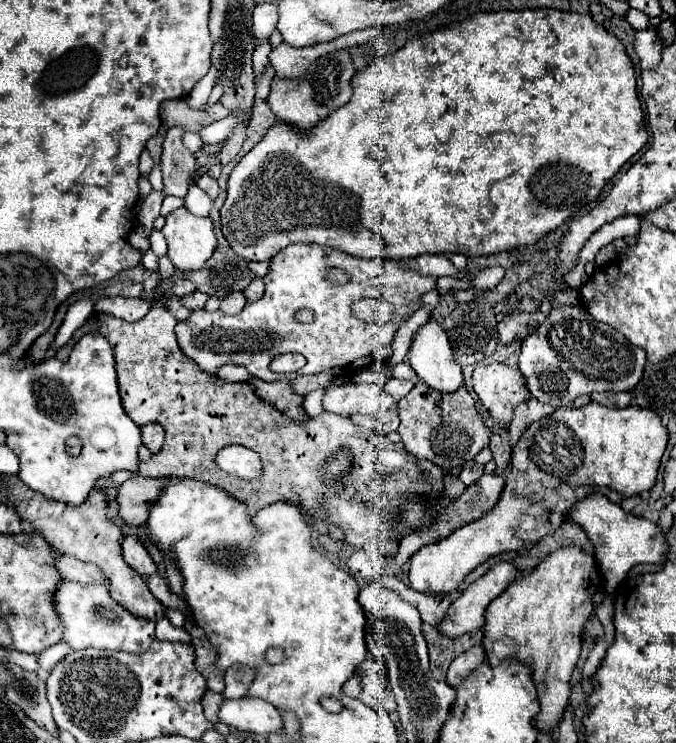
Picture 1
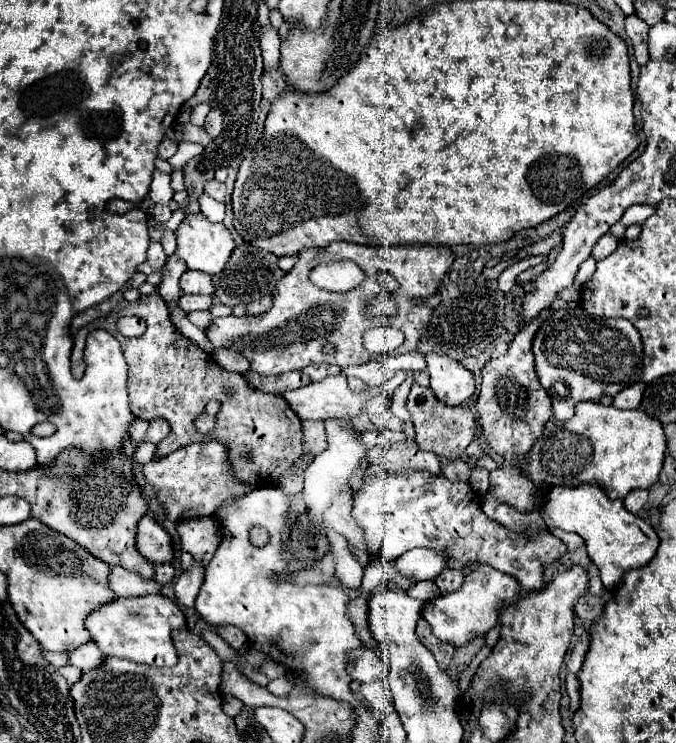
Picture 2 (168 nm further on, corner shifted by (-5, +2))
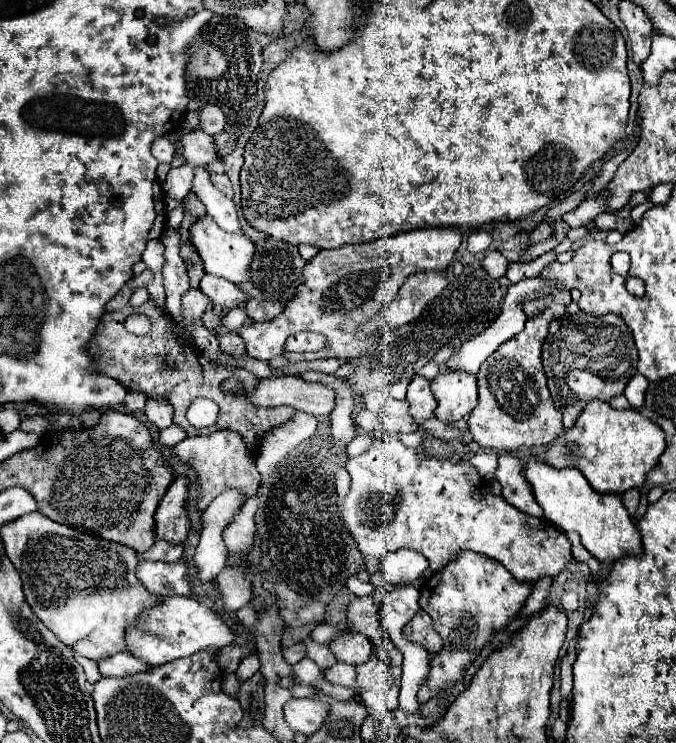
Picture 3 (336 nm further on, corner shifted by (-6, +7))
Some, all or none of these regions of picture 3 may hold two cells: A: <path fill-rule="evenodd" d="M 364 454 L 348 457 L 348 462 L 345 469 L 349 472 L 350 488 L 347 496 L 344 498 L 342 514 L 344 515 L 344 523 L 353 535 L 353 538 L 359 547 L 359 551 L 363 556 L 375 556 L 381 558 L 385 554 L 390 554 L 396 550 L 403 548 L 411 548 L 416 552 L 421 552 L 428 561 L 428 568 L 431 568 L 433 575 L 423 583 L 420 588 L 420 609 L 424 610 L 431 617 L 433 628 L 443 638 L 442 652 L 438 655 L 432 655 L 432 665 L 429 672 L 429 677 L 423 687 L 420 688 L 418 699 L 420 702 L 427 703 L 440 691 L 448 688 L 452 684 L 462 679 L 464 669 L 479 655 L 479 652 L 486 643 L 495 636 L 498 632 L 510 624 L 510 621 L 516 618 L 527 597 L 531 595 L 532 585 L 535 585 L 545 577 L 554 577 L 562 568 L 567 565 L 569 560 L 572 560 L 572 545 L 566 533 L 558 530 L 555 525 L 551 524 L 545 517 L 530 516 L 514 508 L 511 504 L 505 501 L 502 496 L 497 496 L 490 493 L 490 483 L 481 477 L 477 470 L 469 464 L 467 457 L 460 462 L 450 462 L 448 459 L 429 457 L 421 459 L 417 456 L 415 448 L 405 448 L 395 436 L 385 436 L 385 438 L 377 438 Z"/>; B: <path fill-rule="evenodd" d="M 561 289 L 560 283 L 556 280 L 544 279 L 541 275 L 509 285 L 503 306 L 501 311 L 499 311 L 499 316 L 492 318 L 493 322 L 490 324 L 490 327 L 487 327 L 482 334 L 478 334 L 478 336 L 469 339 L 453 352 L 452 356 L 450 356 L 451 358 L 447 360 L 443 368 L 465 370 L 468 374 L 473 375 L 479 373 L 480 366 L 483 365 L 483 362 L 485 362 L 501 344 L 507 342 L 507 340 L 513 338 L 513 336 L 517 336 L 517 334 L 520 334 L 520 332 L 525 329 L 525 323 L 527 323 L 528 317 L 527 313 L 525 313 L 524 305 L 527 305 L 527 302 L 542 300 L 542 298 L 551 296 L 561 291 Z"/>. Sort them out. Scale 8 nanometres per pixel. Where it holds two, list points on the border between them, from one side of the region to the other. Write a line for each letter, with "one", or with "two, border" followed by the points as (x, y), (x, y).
A: two, border (434, 573), (445, 567), (463, 551), (469, 550), (496, 559), (517, 579), (532, 584)
B: one

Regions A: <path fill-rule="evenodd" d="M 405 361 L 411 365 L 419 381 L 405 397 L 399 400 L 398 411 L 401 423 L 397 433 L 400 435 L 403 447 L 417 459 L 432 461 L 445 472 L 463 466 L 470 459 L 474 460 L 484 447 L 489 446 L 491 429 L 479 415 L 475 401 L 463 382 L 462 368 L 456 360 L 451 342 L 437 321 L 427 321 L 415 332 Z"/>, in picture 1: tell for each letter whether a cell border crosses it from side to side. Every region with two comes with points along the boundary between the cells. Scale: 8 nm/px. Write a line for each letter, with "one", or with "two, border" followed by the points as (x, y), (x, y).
A: two, border (419, 381), (423, 381), (433, 389), (441, 391), (452, 391), (463, 385)

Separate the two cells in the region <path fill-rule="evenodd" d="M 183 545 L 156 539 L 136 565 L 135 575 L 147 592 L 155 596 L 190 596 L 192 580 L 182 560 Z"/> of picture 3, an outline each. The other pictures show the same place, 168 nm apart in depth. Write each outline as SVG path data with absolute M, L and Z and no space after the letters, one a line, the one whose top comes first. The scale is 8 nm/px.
M156 539L149 551L143 554L143 559L175 564L175 562L179 562L182 559L183 548L181 544L173 545L165 542L165 540Z
M140 559L135 575L147 592L155 596L190 596L192 580L188 577L188 566L184 560L168 564L167 562Z

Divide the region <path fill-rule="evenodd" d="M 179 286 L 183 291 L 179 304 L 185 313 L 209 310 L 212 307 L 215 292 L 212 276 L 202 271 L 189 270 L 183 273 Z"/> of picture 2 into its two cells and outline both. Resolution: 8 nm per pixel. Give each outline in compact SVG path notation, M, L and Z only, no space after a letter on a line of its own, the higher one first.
M186 271L180 279L179 286L183 294L213 296L215 292L212 276L202 271Z
M183 294L179 299L180 308L187 314L195 311L209 310L212 307L212 296Z

